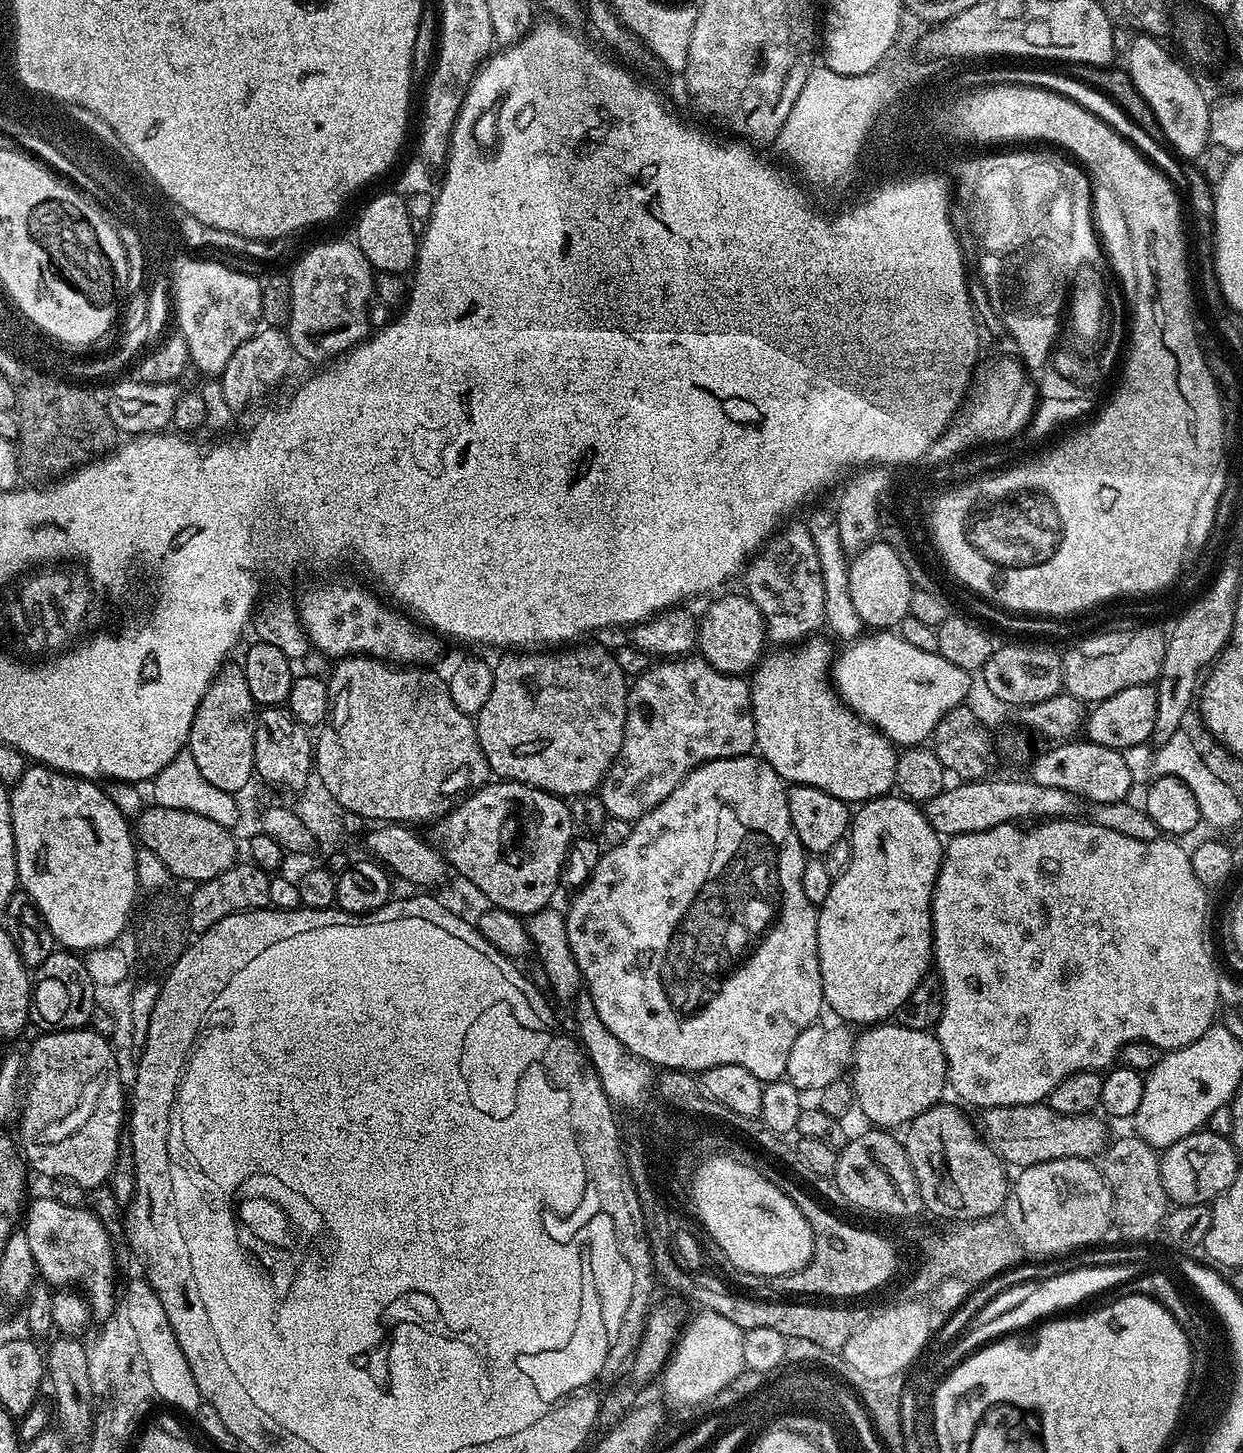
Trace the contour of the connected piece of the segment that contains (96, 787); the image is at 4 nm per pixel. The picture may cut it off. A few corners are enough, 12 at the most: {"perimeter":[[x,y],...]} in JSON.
{"perimeter":[[33,763],[10,788],[18,884],[61,949],[117,943],[129,817]]}

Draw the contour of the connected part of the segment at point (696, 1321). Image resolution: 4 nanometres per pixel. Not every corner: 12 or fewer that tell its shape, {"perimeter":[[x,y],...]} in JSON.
{"perimeter":[[700,1310],[664,1365],[676,1404],[712,1402],[745,1370],[745,1331]]}

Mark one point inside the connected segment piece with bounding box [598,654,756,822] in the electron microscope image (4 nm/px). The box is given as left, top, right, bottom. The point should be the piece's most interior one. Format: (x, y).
(682, 713)

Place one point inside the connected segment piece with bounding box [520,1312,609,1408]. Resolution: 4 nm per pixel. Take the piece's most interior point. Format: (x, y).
(558, 1374)

